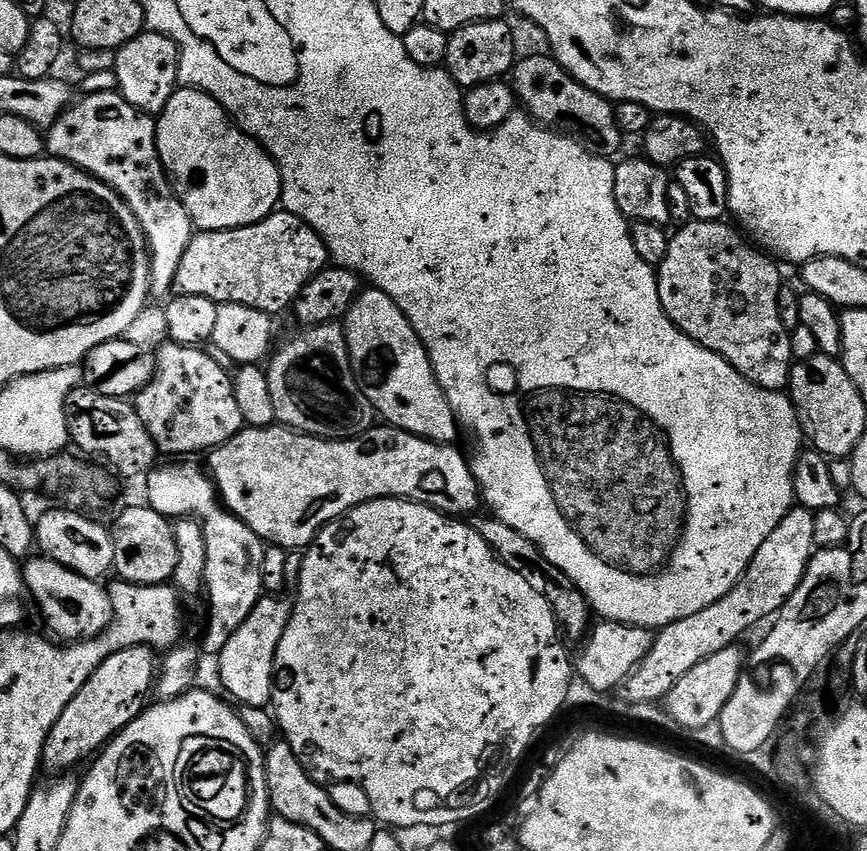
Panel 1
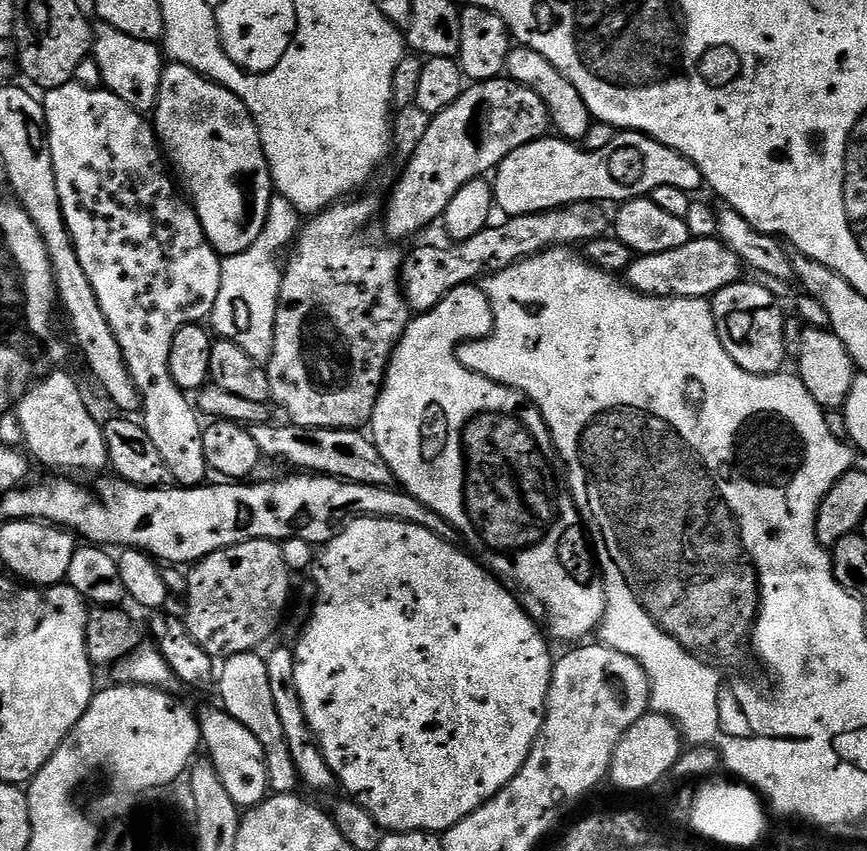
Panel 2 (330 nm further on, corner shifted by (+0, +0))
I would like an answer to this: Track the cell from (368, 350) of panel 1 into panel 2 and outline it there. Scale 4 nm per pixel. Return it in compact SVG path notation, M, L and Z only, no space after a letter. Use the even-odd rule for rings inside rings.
M475 283L463 284L450 290L430 311L413 315L404 328L404 333L396 341L388 369L384 372L384 385L380 387L380 396L376 399L376 405L372 411L370 439L382 454L384 461L390 466L395 483L409 496L418 498L418 502L422 502L430 510L434 510L434 514L446 518L446 522L450 522L450 526L456 529L462 540L469 544L467 547L474 553L475 559L483 564L493 576L504 582L513 580L522 591L529 592L544 607L544 612L548 615L549 629L547 628L547 631L550 636L550 631L552 631L553 637L551 636L551 639L553 641L555 641L554 639L565 640L568 646L572 646L577 642L587 641L591 637L588 635L591 632L593 635L604 623L604 611L608 608L608 595L604 593L601 577L594 567L594 552L590 547L590 540L586 535L586 529L580 519L576 503L573 502L571 495L562 491L561 481L560 484L556 481L556 472L552 469L551 464L551 460L554 460L552 435L540 412L528 401L528 397L518 390L494 382L477 372L466 370L466 366L462 366L462 362L458 362L457 347L465 344L467 340L477 339L476 328L488 330L492 327L492 307L486 298L483 287L477 286Z

